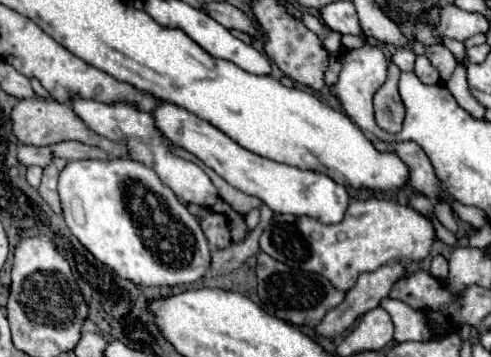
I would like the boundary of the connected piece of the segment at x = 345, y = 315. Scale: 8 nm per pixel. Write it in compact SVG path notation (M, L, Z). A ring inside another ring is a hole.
M386 263L372 273L362 273L354 289L346 293L346 301L326 313L326 317L314 327L316 335L334 337L344 333L360 315L378 307L384 297L388 297L394 281L404 275L404 267L400 263Z

